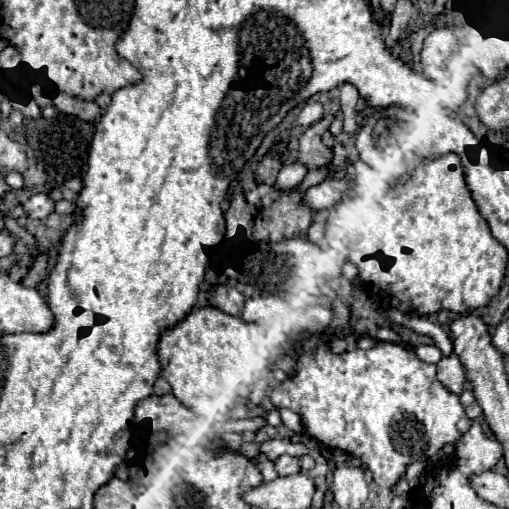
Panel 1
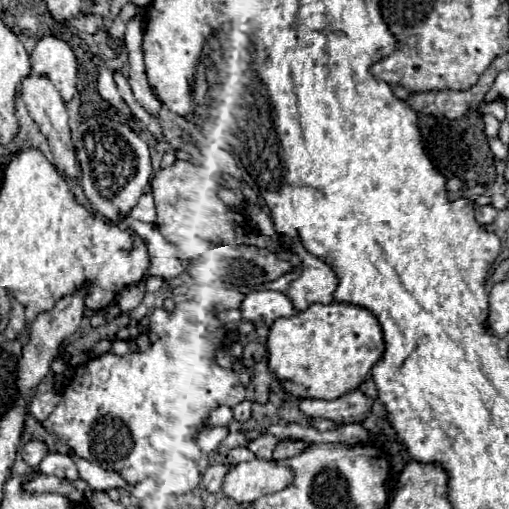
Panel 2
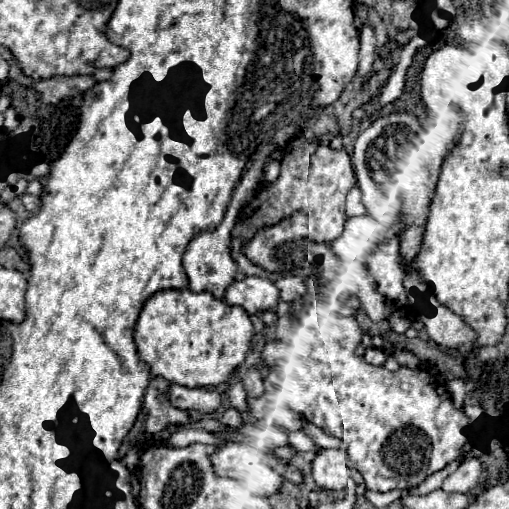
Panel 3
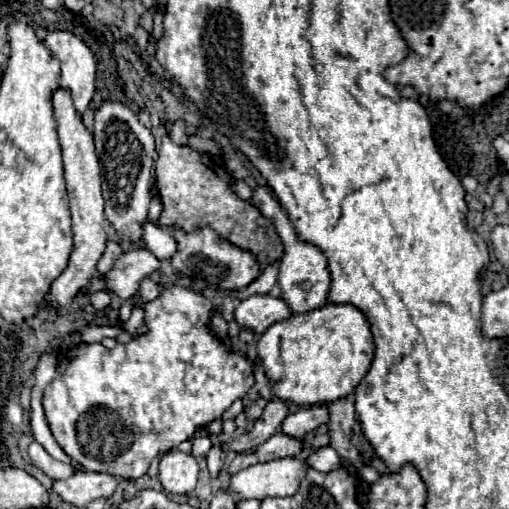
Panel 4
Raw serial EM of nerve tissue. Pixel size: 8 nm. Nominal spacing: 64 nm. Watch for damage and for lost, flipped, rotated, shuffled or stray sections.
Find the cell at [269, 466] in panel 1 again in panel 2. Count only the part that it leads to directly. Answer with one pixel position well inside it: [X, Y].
[264, 447]

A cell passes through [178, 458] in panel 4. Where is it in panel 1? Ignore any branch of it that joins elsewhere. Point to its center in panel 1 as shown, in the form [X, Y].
[349, 487]

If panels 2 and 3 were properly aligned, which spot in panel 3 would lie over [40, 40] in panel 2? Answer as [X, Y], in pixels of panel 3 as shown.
[458, 46]

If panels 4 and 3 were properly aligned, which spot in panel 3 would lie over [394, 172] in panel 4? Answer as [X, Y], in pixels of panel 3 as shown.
[120, 153]

